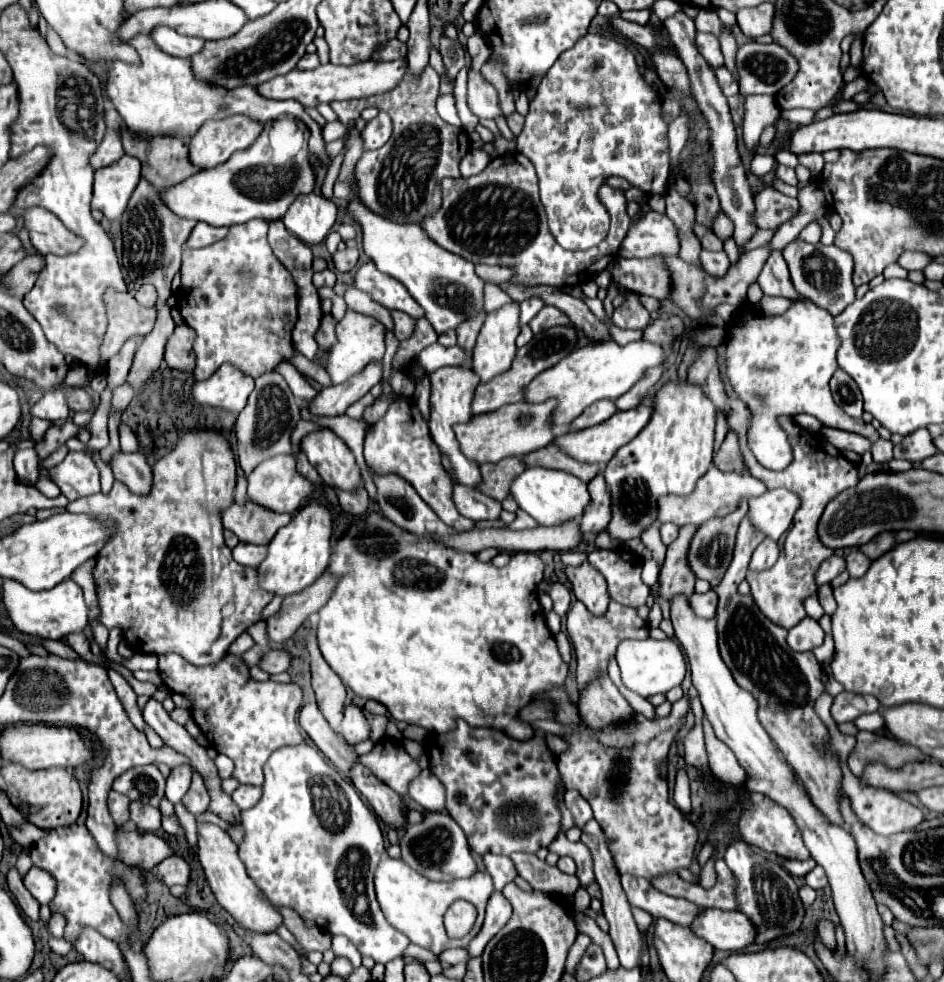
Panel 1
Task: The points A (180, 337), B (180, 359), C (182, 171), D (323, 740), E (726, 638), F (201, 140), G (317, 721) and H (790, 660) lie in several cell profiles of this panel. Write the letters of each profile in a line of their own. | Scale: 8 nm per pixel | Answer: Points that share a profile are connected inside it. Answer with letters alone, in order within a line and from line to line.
A B
C
D G
E H
F

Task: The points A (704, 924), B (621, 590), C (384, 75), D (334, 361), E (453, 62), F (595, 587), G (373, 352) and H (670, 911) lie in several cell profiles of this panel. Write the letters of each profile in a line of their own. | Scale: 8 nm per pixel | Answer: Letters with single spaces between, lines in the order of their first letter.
A
B
C
D G
E
F
H

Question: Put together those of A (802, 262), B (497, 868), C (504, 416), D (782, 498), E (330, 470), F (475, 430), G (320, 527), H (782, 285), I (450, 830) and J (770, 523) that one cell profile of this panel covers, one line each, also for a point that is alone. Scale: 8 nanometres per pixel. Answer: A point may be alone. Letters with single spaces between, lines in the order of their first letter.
A
B
C F
D J
E
G
H
I

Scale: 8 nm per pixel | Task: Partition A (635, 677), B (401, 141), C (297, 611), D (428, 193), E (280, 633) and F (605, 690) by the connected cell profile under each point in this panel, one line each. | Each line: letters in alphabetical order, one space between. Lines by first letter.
A
B D
C E
F

